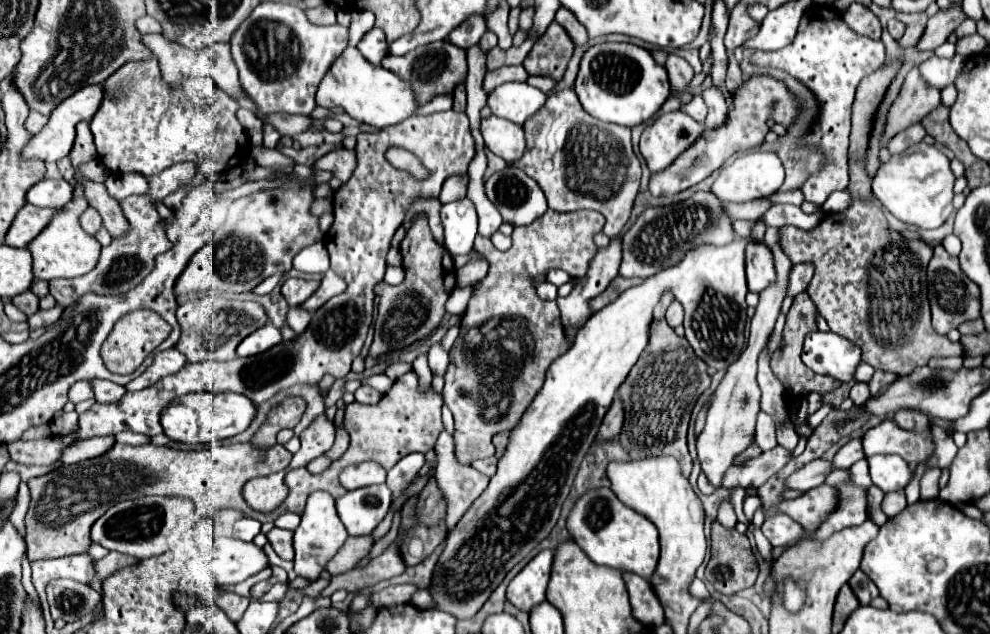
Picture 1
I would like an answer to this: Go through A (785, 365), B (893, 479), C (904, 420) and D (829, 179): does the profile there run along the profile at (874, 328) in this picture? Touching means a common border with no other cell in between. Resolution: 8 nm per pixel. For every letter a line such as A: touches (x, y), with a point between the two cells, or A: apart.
A: touches (813, 301)
B: apart
C: apart
D: touches (851, 124)

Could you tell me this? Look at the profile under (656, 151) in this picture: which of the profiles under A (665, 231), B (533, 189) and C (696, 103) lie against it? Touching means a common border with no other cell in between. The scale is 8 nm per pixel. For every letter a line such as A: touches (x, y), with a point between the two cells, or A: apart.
A: apart
B: apart
C: touches (691, 117)

